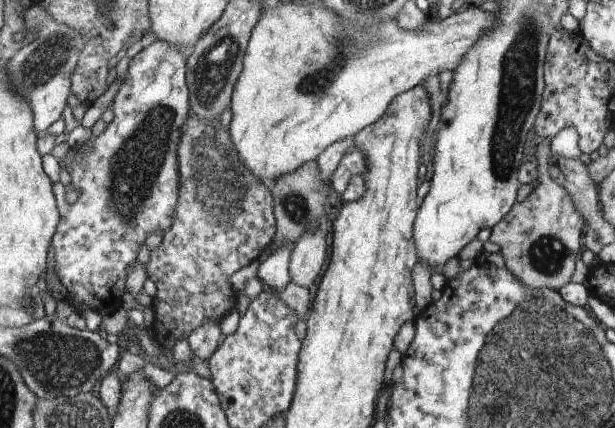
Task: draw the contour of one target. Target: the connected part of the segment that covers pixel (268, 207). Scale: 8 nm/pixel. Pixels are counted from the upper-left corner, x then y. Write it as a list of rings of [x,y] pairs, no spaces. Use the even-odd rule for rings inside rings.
[[[191,113],[183,125],[177,151],[181,191],[173,217],[175,221],[171,229],[165,232],[161,245],[150,252],[147,264],[148,277],[155,281],[158,289],[157,295],[153,297],[153,338],[162,349],[171,353],[179,340],[188,340],[192,333],[206,323],[220,325],[236,309],[238,293],[231,290],[231,277],[259,258],[263,249],[274,242],[278,230],[275,221],[275,187],[253,175],[234,147],[230,129],[223,129],[219,118],[209,121]]]

